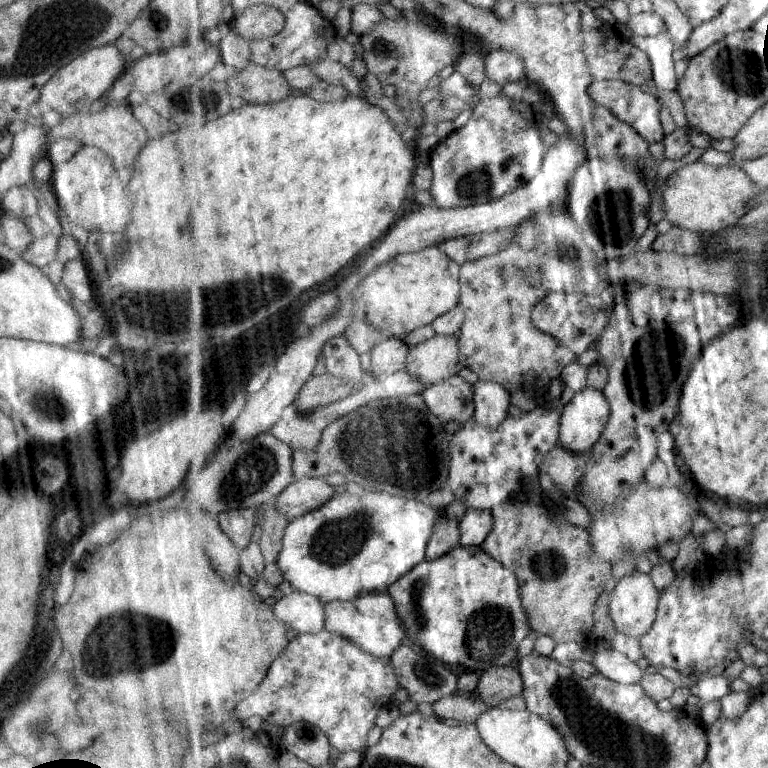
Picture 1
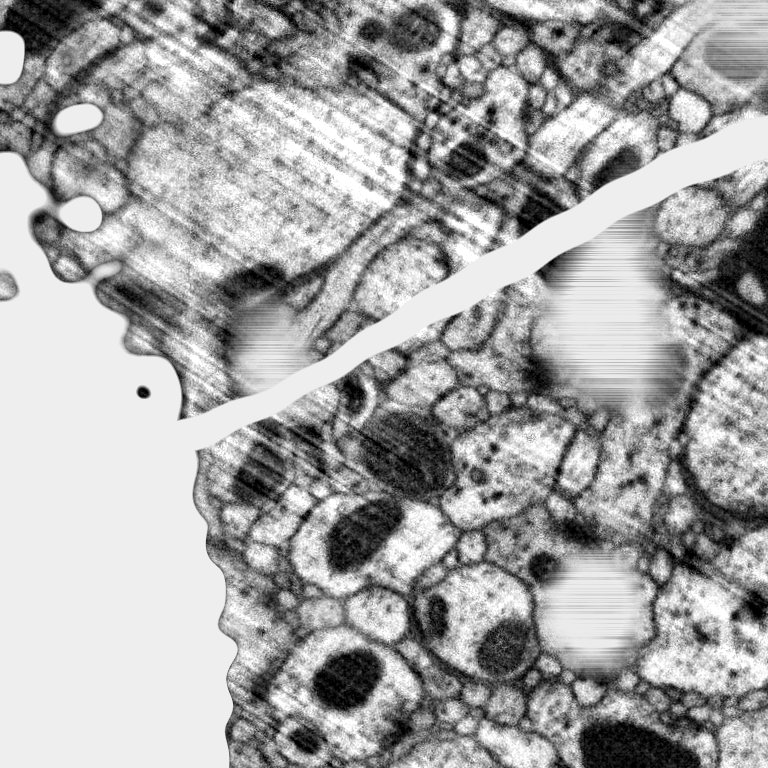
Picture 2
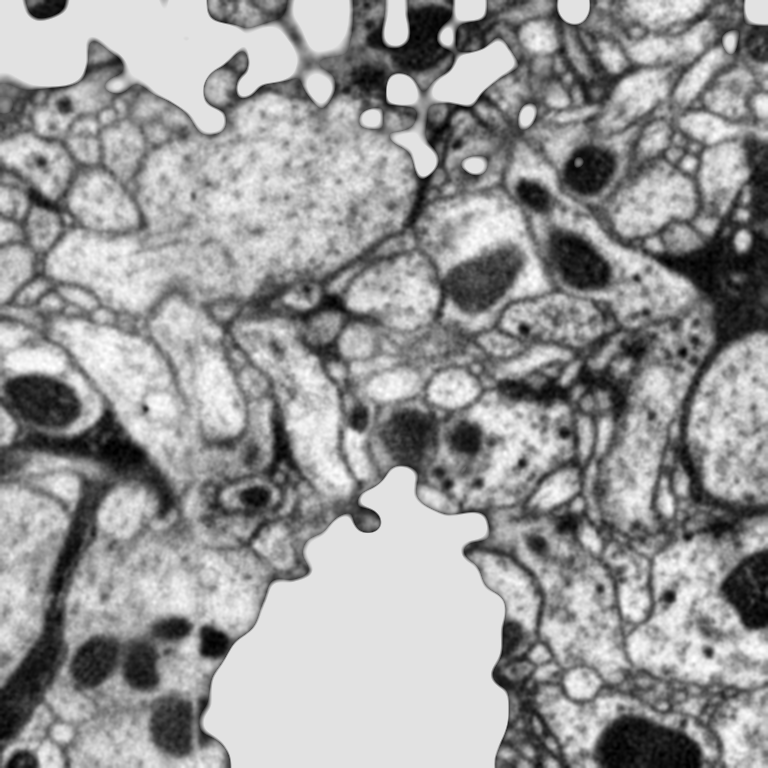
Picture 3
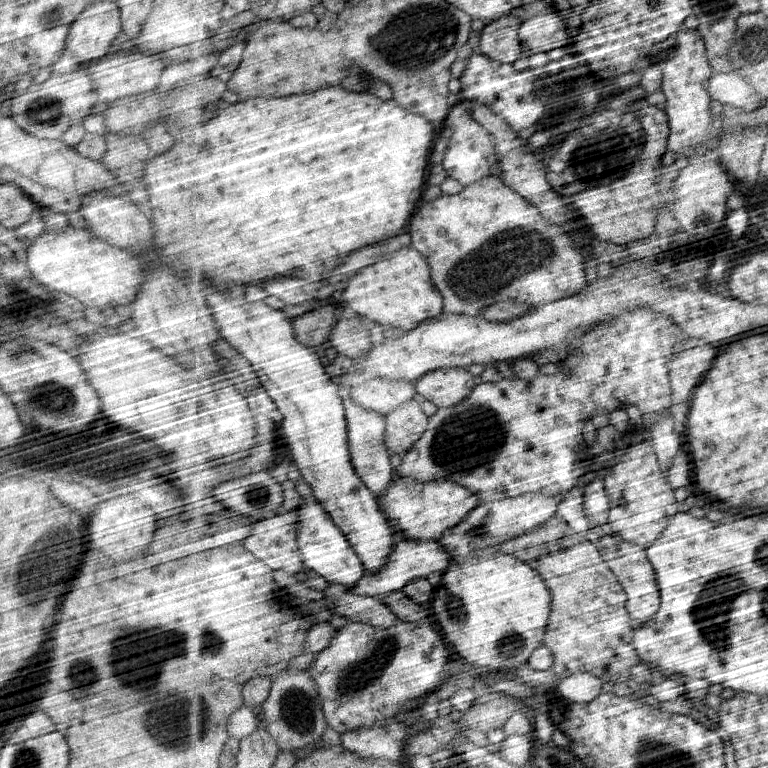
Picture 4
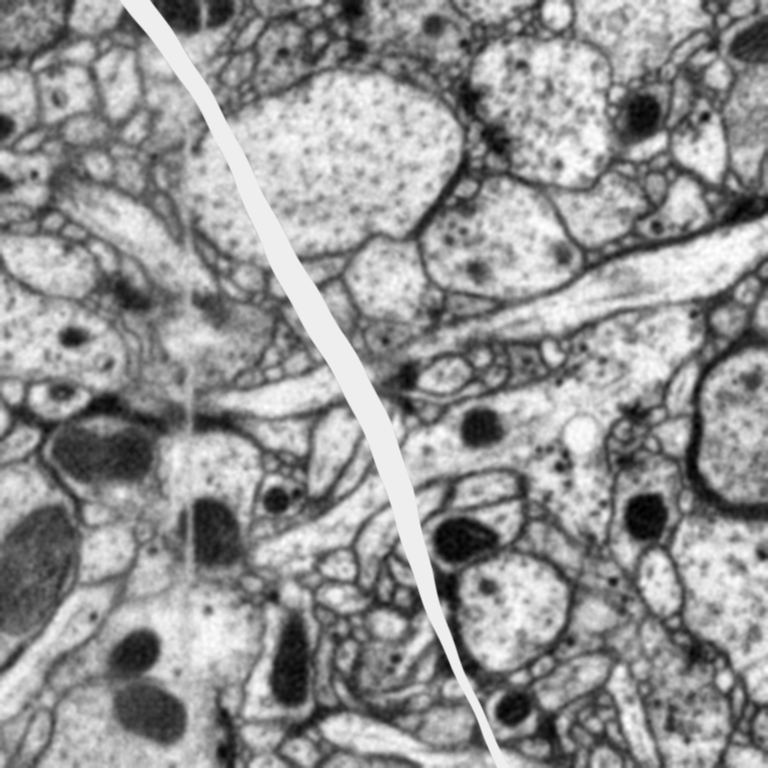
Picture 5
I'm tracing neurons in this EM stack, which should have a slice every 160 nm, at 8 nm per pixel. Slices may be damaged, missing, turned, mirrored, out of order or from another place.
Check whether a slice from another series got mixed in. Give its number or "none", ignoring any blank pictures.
none

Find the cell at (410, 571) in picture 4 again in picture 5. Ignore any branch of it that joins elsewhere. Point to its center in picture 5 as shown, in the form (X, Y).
(345, 599)

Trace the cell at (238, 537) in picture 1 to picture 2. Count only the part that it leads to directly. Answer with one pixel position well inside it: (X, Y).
(238, 519)

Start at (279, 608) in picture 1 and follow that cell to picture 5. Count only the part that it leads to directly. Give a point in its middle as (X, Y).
(392, 624)

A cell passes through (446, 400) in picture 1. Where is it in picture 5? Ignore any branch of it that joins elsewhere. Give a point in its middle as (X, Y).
(449, 374)

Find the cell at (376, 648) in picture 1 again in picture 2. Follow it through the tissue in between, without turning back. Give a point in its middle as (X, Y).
(385, 616)

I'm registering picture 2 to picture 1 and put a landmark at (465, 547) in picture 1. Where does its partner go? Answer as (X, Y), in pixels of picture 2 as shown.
(471, 559)

